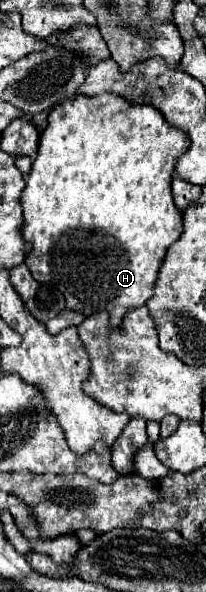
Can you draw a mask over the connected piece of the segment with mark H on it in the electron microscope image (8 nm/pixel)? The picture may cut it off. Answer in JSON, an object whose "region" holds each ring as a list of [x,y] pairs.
{"region":[[[99,94],[97,98],[77,96],[73,102],[67,100],[67,102],[59,104],[57,108],[53,108],[51,114],[49,114],[49,124],[41,132],[37,158],[31,166],[31,172],[27,176],[27,184],[25,184],[23,194],[21,194],[21,206],[23,206],[23,218],[25,218],[21,234],[23,234],[23,240],[31,244],[31,250],[27,250],[27,256],[25,256],[25,264],[33,272],[33,278],[37,278],[37,282],[57,284],[61,294],[65,296],[65,302],[67,302],[69,310],[83,312],[85,316],[93,316],[93,314],[105,310],[105,312],[109,312],[109,330],[119,328],[123,316],[129,310],[143,306],[151,298],[153,284],[157,280],[157,274],[159,274],[161,262],[165,258],[165,252],[181,236],[181,230],[183,230],[181,210],[173,204],[171,180],[173,180],[173,174],[175,174],[175,160],[187,148],[189,148],[187,136],[181,130],[171,128],[165,122],[165,118],[161,116],[159,110],[155,110],[153,106],[131,106],[123,98],[117,98],[115,94]]]}

